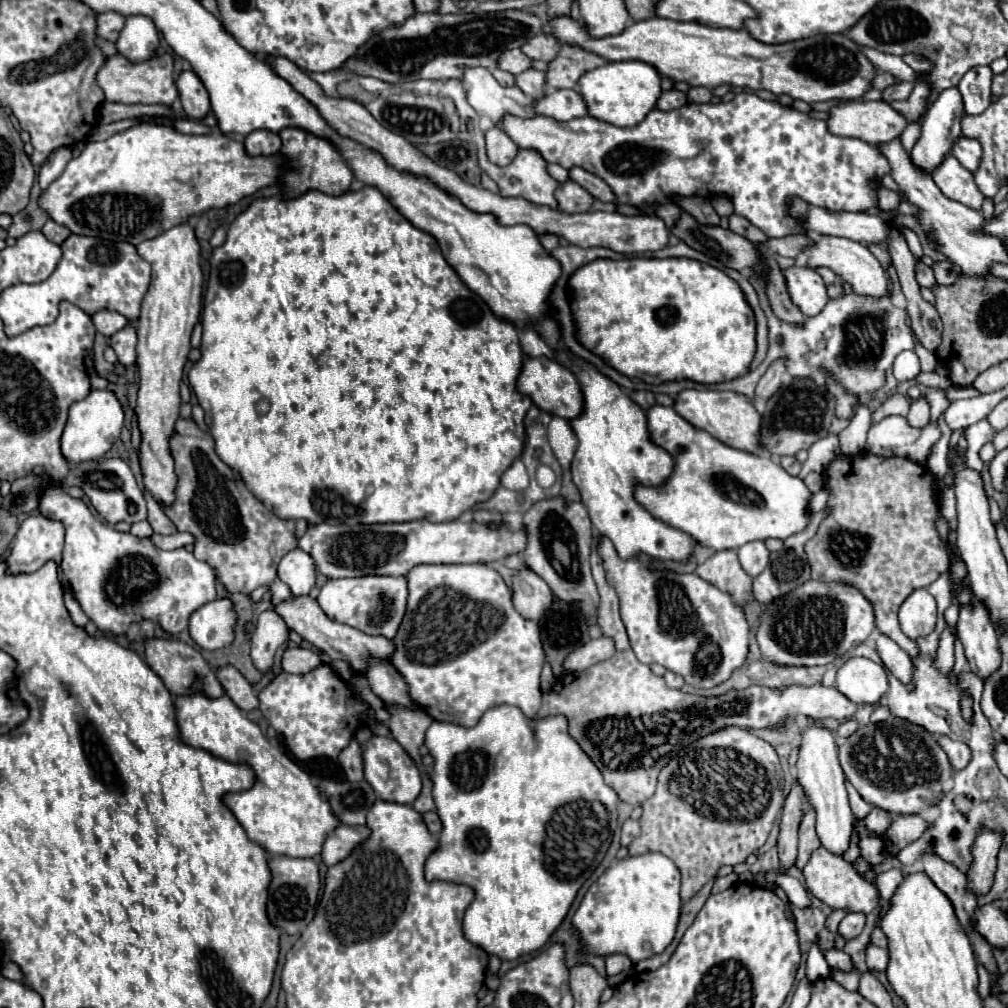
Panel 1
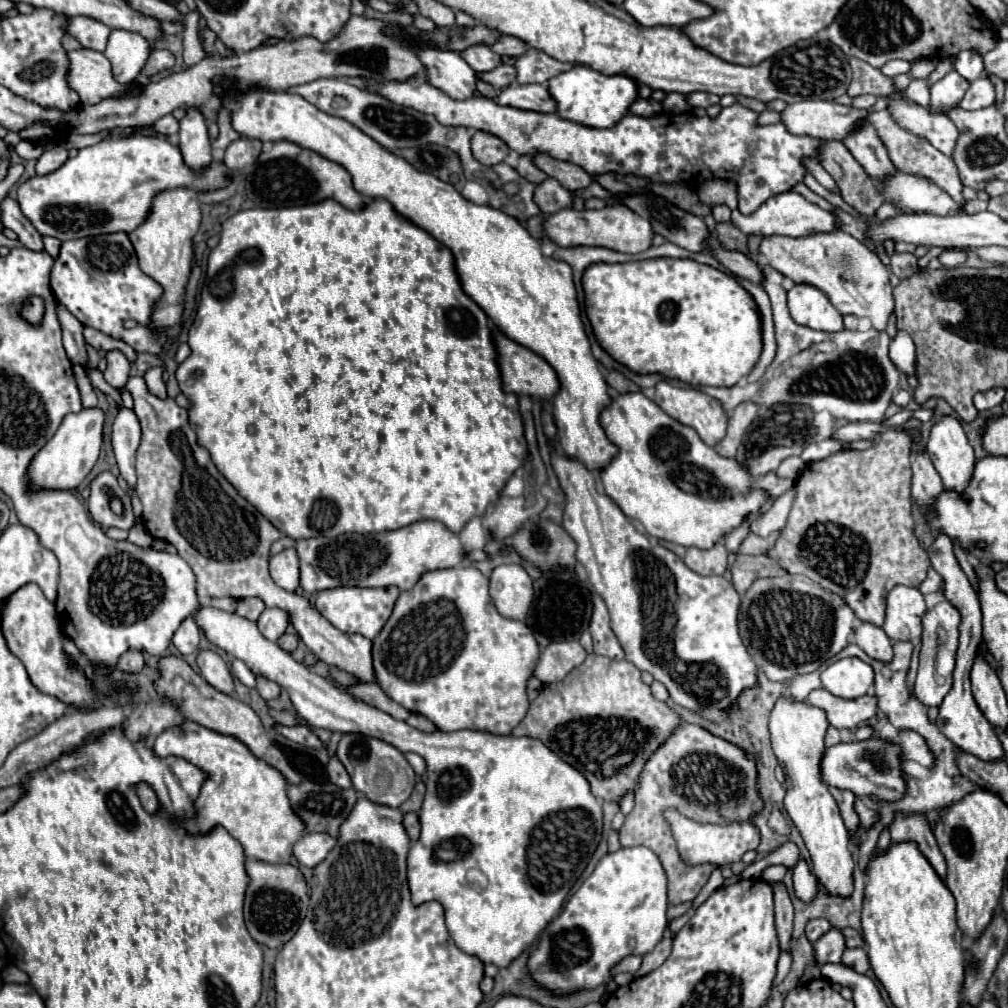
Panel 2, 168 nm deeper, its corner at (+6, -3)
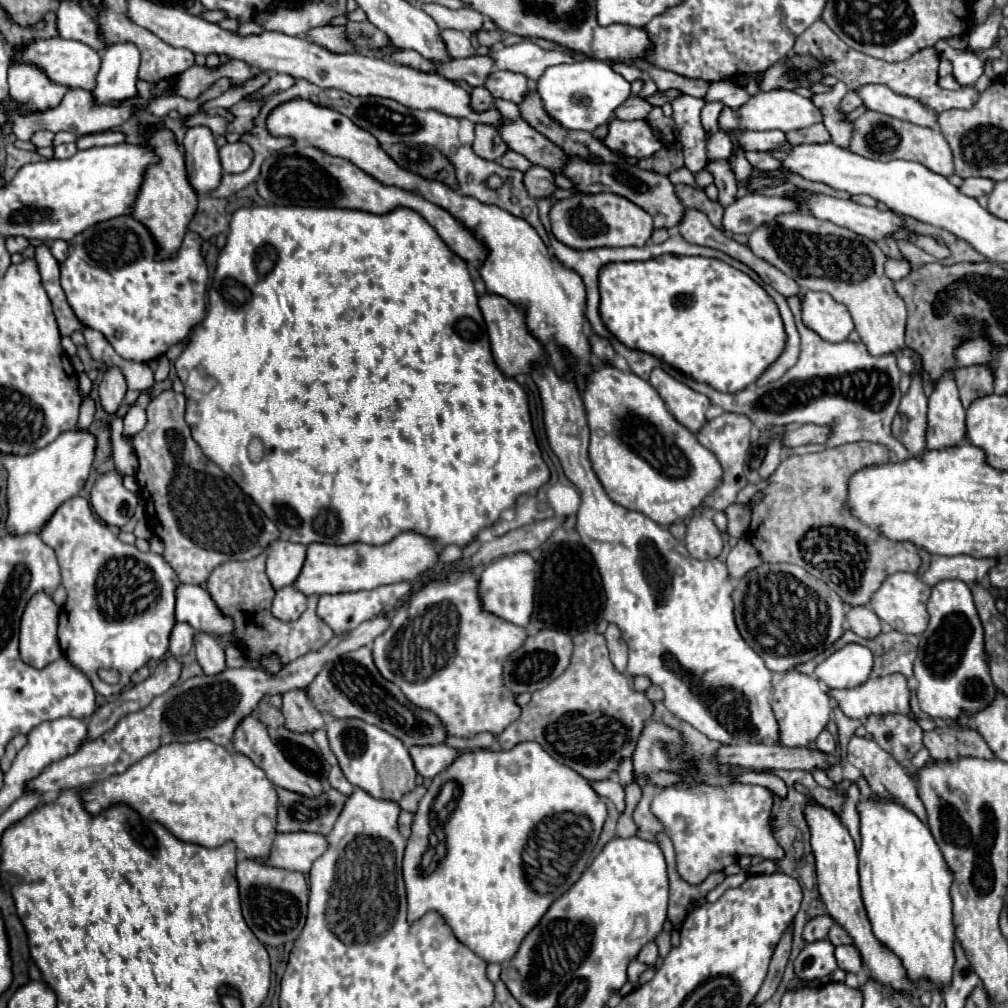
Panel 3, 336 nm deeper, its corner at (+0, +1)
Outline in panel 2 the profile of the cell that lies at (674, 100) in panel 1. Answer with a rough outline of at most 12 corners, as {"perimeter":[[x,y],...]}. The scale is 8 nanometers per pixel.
{"perimeter":[[639,99],[631,105],[631,113],[653,117],[661,113],[661,103]]}

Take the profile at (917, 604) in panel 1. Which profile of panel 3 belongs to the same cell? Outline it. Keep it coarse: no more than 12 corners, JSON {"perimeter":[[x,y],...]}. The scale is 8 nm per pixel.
{"perimeter":[[913,573],[889,575],[871,609],[899,633],[929,625],[931,589]]}

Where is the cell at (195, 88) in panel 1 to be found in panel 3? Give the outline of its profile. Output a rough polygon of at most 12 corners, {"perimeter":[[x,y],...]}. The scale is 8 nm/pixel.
{"perimeter":[[209,127],[183,139],[189,183],[211,193],[221,163]]}

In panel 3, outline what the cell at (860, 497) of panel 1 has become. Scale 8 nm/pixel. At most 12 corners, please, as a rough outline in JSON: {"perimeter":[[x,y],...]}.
{"perimeter":[[857,441],[787,457],[747,535],[869,607],[917,545],[847,505],[851,475],[891,463]]}

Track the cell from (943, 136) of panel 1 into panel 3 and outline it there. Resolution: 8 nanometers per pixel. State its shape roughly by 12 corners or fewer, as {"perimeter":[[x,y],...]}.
{"perimeter":[[947,41],[935,51],[951,61],[959,85],[973,85],[981,77],[983,59]]}

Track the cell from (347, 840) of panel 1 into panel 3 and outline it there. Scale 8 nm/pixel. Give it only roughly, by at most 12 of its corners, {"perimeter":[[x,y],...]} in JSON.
{"perimeter":[[279,833],[269,865],[309,873],[321,833]]}

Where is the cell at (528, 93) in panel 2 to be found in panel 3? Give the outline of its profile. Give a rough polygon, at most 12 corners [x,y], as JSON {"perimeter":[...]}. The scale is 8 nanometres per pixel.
{"perimeter":[[493,71],[485,83],[493,97],[521,105],[527,77]]}

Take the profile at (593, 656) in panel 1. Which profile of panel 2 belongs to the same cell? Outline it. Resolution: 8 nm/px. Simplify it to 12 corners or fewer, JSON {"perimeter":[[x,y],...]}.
{"perimeter":[[551,641],[533,669],[543,685],[585,661],[579,641]]}

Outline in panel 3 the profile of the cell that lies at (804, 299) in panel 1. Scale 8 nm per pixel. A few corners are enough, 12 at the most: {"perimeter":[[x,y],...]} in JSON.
{"perimeter":[[805,291],[803,323],[827,341],[855,329],[845,305],[827,293]]}

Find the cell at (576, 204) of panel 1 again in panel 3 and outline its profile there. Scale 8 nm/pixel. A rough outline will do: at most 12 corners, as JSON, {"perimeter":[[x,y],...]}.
{"perimeter":[[539,165],[525,173],[525,187],[533,199],[555,193],[555,175]]}

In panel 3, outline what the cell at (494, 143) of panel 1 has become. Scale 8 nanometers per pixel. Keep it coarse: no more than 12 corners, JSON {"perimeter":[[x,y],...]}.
{"perimeter":[[475,125],[473,151],[489,161],[507,153],[501,133]]}

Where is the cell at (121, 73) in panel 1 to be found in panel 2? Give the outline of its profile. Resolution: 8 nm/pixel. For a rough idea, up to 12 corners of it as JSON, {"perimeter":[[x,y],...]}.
{"perimeter":[[93,49],[67,51],[67,85],[83,105],[125,91],[109,59]]}

